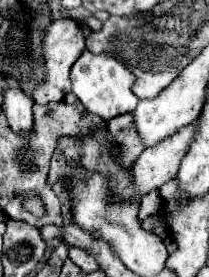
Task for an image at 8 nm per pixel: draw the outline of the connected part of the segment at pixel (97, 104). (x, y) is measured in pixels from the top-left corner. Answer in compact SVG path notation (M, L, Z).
M85 49L71 69L71 83L73 95L85 105L85 109L105 121L123 113L131 113L139 103L139 99L133 93L135 75L125 67L123 61L119 61L111 53L95 55L89 49Z

